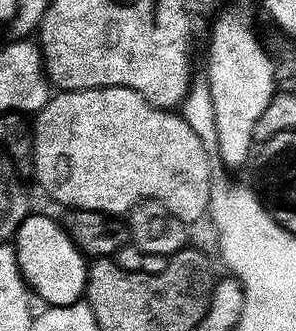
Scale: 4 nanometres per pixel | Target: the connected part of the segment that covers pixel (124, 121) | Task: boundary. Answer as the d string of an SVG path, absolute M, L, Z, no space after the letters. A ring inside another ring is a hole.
M103 86L100 90L65 90L56 93L43 105L43 109L34 115L33 141L35 143L35 157L33 159L34 181L39 181L47 189L48 196L56 198L61 205L67 206L66 208L96 210L102 214L123 216L143 198L152 198L161 204L165 204L165 208L169 208L169 212L173 212L173 216L177 216L188 224L194 224L202 214L204 217L208 213L211 205L213 165L211 166L212 159L205 152L197 132L193 132L193 128L178 113L169 110L159 110L155 106L149 105L142 96L129 88Z

